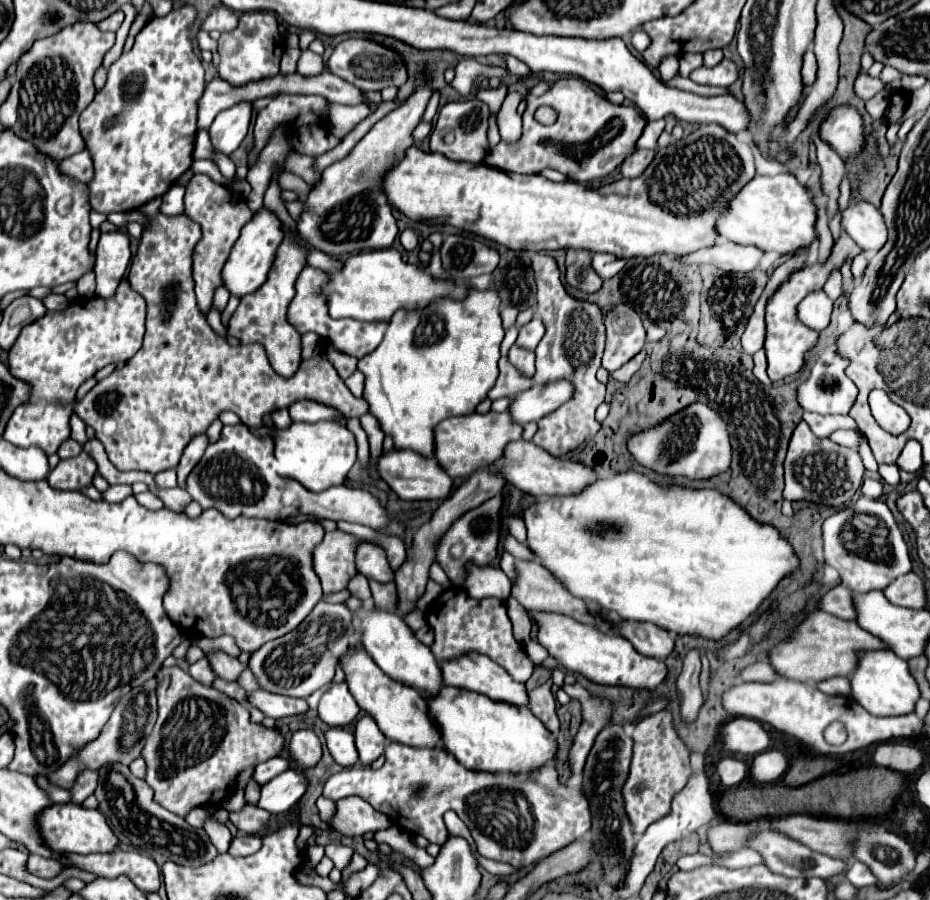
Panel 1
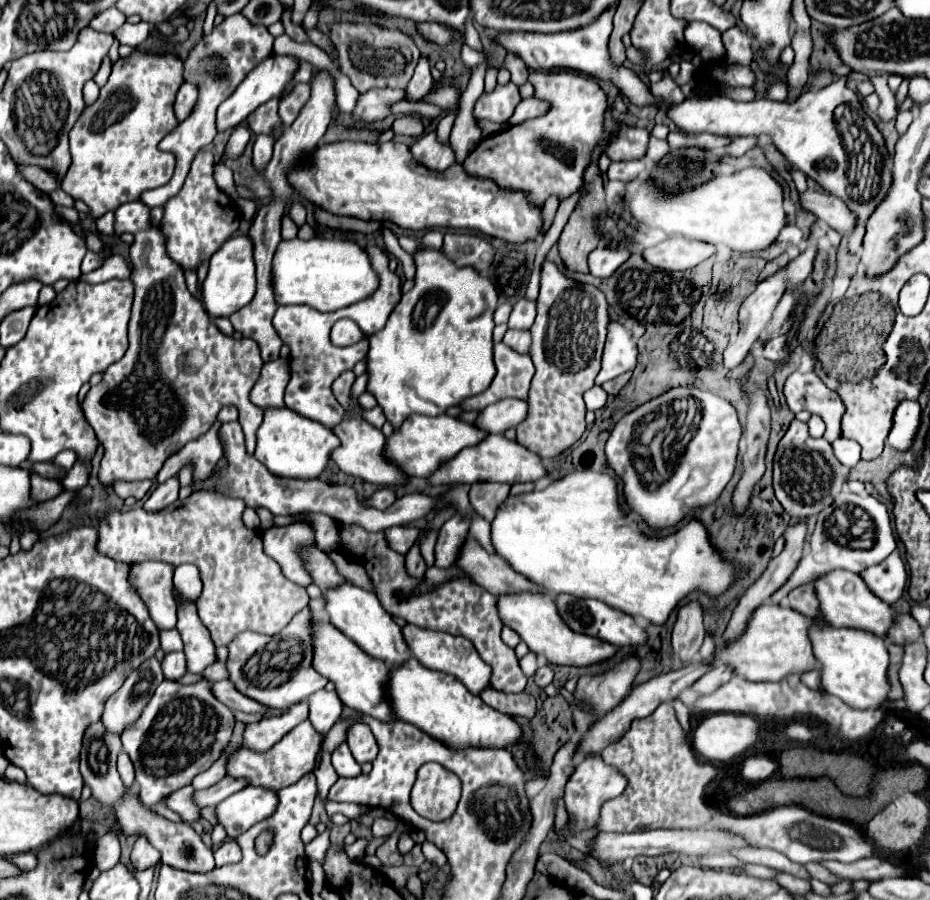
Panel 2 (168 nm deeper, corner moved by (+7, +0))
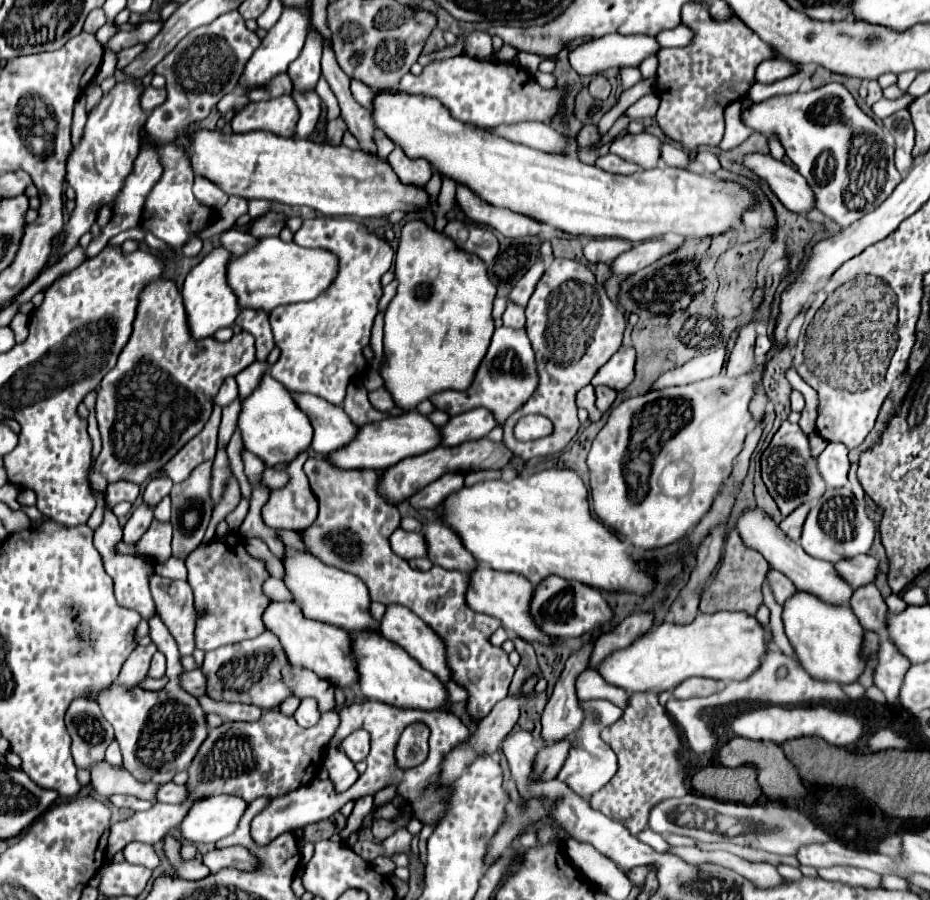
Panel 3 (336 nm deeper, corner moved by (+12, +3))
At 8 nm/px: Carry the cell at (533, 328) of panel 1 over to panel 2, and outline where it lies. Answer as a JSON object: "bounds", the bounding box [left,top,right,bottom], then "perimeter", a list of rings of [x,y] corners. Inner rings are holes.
{"bounds":[508,299,536,331],"perimeter":[[[520,299],[520,303],[514,305],[514,311],[512,311],[510,321],[508,321],[508,327],[510,329],[522,329],[522,331],[526,331],[526,329],[532,327],[534,317],[536,317],[536,303]]]}

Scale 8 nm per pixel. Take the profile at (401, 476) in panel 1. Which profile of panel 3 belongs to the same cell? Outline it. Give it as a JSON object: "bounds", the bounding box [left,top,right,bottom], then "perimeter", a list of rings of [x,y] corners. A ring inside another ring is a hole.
{"bounds":[291,392,357,454],"perimeter":[[[291,392],[295,404],[309,416],[313,426],[311,448],[319,454],[329,454],[355,438],[357,426],[349,420],[341,406],[329,404],[327,400],[311,394]]]}

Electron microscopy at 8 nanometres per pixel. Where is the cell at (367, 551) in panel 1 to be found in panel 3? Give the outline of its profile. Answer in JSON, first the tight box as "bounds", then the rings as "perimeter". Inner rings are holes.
{"bounds":[261,452,317,532],"perimeter":[[[301,452],[295,460],[291,460],[291,464],[285,468],[287,476],[291,476],[289,484],[271,492],[267,504],[263,506],[261,516],[269,528],[299,532],[315,522],[317,502],[303,472],[307,458],[309,452]]]}

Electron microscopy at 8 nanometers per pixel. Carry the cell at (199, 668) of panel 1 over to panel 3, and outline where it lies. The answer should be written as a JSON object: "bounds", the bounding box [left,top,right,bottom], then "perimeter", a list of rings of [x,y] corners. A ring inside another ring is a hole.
{"bounds":[147,652,165,678],"perimeter":[[[155,652],[147,676],[149,678],[161,678],[161,676],[165,676],[165,656],[161,652]]]}

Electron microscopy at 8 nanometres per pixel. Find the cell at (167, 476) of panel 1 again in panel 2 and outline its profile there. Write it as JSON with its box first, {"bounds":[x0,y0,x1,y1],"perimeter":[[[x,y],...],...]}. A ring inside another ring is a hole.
{"bounds":[156,421,222,483],"perimeter":[[[216,421],[212,425],[212,429],[208,433],[204,433],[200,439],[186,443],[178,453],[174,453],[164,467],[160,469],[160,473],[156,475],[158,483],[168,481],[172,475],[176,475],[184,465],[188,465],[188,461],[192,461],[194,467],[194,479],[200,477],[208,477],[210,471],[216,467],[216,463],[222,457],[222,445],[218,441],[218,427],[220,423]],[[208,473],[208,475],[206,475]]]}

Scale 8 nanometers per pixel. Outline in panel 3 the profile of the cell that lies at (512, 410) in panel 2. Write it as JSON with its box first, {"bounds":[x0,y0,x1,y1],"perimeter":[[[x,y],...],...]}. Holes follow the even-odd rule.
{"bounds":[439,408,493,446],"perimeter":[[[475,408],[459,416],[451,416],[449,422],[439,428],[439,432],[443,432],[443,446],[459,446],[469,440],[485,438],[493,428],[493,414],[483,408]]]}

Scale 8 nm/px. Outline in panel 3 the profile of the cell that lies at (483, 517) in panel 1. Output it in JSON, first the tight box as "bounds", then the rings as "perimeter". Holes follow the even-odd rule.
{"bounds":[391,528,427,560],"perimeter":[[[397,528],[391,534],[391,548],[397,556],[411,560],[411,558],[421,558],[427,556],[427,544],[421,532],[405,532]]]}

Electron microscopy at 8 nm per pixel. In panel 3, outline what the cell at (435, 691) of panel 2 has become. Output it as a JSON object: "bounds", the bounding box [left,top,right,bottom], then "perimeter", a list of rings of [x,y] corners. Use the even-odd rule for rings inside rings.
{"bounds":[355,632,447,710],"perimeter":[[[363,632],[363,636],[355,636],[355,662],[359,672],[359,692],[367,700],[379,700],[399,708],[419,708],[419,710],[443,710],[447,706],[447,692],[445,686],[437,680],[437,676],[421,668],[417,660],[413,660],[403,648],[399,648],[399,644],[383,638],[379,632]]]}

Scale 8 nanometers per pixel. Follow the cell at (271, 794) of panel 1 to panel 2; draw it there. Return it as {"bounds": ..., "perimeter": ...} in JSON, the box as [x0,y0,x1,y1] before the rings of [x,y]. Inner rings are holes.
{"bounds":[216,787,276,837],"perimeter":[[[246,787],[216,807],[218,821],[226,827],[228,837],[238,837],[254,823],[266,819],[276,811],[276,791],[264,791],[264,787]]]}

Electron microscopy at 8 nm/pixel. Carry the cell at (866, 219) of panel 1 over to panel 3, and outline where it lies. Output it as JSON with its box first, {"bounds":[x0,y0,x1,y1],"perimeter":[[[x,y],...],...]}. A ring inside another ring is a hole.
{"bounds":[743,154,813,214],"perimeter":[[[747,154],[743,156],[743,166],[763,180],[771,192],[781,200],[781,204],[797,214],[805,214],[813,208],[813,192],[805,178],[787,162],[775,160],[771,154]]]}

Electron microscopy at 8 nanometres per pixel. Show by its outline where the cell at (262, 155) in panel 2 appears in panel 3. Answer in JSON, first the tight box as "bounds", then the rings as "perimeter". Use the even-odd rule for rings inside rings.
{"bounds":[231,96,299,136],"perimeter":[[[279,96],[265,102],[249,102],[231,120],[233,132],[253,132],[265,130],[277,136],[295,136],[295,126],[299,120],[299,108],[291,96]]]}

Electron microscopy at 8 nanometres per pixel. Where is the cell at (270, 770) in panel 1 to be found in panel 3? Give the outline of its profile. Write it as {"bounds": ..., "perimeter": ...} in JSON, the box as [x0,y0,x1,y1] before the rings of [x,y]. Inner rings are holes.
{"bounds":[157,782,187,804],"perimeter":[[[173,782],[161,784],[157,790],[157,802],[169,802],[169,804],[179,804],[187,798],[187,790],[183,786],[177,786]]]}

